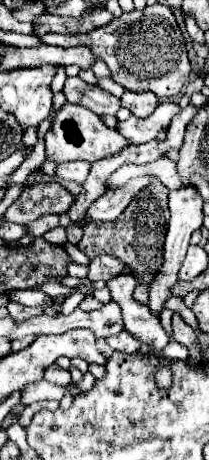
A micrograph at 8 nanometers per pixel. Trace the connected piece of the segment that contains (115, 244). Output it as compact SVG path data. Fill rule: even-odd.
M153 183L139 197L135 197L129 207L113 221L113 223L95 223L83 227L83 239L79 249L87 257L111 255L121 259L123 263L137 269L137 277L145 283L151 283L155 273L161 267L161 243L165 241L165 229L169 223L169 207L167 207L167 187L163 183Z

